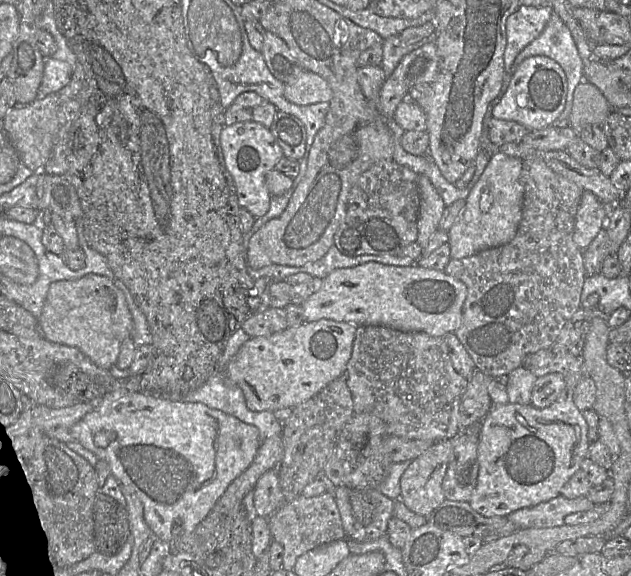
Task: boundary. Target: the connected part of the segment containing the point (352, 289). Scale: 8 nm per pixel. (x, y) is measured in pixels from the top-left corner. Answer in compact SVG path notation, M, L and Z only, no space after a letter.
M367 262L333 270L322 280L321 288L301 304L301 308L305 323L330 319L355 326L382 325L402 332L425 332L430 336L442 337L455 332L461 326L467 294L467 286L445 271L418 265L401 267Z

